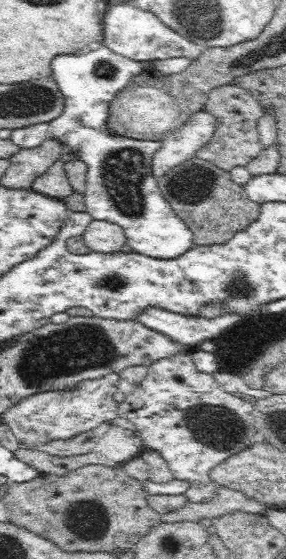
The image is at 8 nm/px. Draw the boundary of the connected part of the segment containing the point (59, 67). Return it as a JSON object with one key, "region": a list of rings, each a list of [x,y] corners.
{"region":[[[103,44],[101,45],[101,62],[91,62],[87,60],[87,54],[81,56],[72,52],[53,58],[53,76],[50,78],[58,85],[58,91],[64,101],[64,109],[49,123],[49,126],[51,138],[65,143],[67,152],[79,151],[79,159],[87,164],[86,187],[83,192],[86,212],[95,220],[105,220],[121,227],[131,253],[172,261],[192,249],[196,243],[192,231],[185,226],[184,220],[179,218],[165,200],[159,190],[156,177],[152,175],[152,158],[160,149],[160,141],[150,139],[137,141],[135,138],[114,136],[111,132],[107,132],[106,128],[109,103],[130,84],[133,77],[145,70],[145,64],[147,62],[136,62],[111,52],[111,49]]]}

